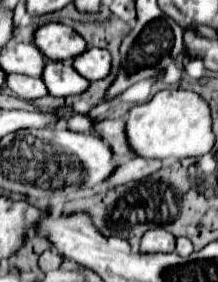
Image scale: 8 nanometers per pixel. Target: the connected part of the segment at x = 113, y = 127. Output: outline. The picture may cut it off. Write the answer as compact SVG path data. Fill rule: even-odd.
M106 119L94 125L96 133L112 147L112 151L116 155L128 155L128 157L136 157L134 151L130 149L130 143L126 139L126 121L124 119Z

